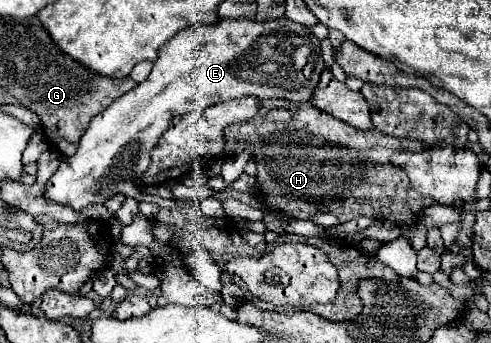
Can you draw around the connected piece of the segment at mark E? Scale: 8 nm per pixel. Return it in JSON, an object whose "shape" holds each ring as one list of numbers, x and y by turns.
{"shape":[[286,17,268,23,258,23,252,19,220,19,214,25,198,25,184,29,160,47,158,59,154,61,154,67,144,83,118,97,108,109,98,113,90,121,90,127,82,135,76,153,72,157,64,157,58,171,48,179,44,197,48,201,68,205,76,211,82,211,92,203,106,203,116,193,122,193,126,197,140,197,138,179,148,169,150,151,156,147,162,133,170,127,174,115,184,115,192,111,200,113,210,105,246,95,254,95,260,99,278,97,294,103,306,103,310,101,320,81,322,69,324,61,320,41,308,31,308,27,298,25]]}

